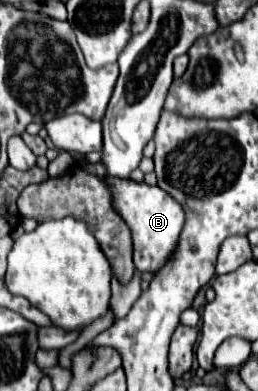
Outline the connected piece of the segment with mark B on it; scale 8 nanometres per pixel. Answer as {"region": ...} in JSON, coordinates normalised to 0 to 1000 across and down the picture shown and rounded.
{"region":[[[415,455],[415,471],[438,486],[438,527],[469,547],[469,558],[508,583],[516,604],[516,670],[539,696],[616,696],[686,645],[702,588],[717,573],[709,527],[655,501],[616,476],[570,476],[562,465],[531,471],[516,460],[500,465],[438,465],[438,455]]]}

